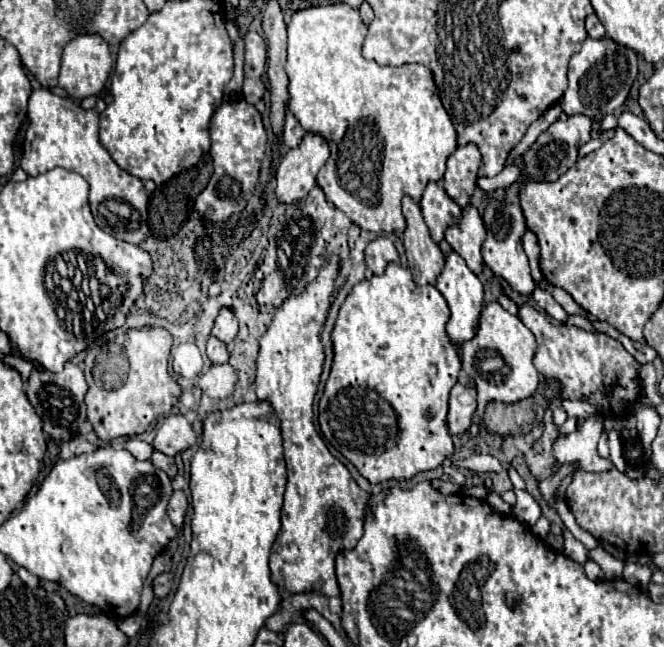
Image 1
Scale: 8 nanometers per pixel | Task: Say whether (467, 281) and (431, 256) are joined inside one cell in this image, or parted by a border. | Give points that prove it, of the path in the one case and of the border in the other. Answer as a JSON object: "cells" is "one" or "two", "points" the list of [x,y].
{"cells":"two","points":[[435,285],[436,279],[439,277],[439,274],[443,271],[446,255]]}

